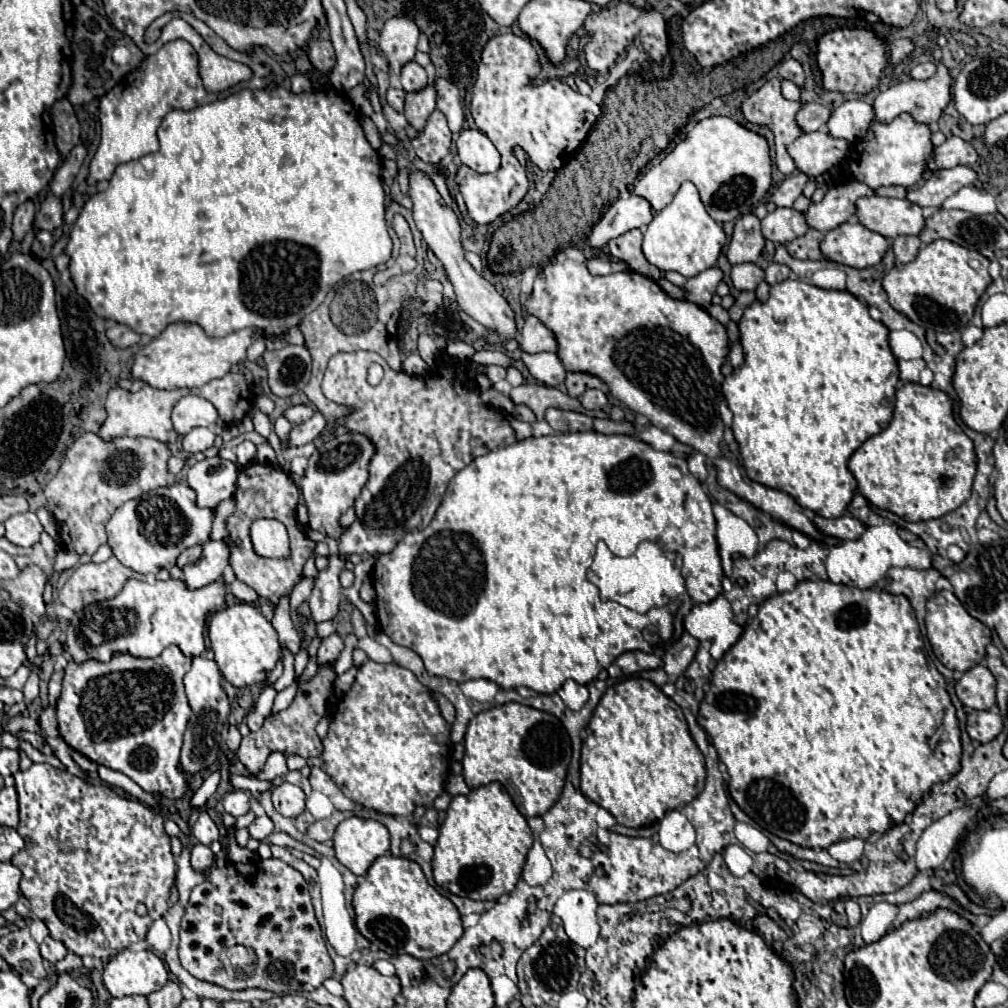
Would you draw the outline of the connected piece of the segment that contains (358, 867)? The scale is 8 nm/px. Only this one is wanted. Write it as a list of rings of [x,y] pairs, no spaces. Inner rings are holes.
[[[347,818],[333,836],[337,860],[357,876],[365,876],[373,860],[389,850],[389,830],[377,820]]]

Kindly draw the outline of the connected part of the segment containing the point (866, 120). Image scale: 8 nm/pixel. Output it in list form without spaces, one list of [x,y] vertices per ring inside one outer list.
[[[847,100],[837,110],[833,110],[833,118],[829,118],[827,128],[835,138],[857,142],[865,136],[865,130],[873,122],[873,118],[875,112],[871,104],[863,100]]]

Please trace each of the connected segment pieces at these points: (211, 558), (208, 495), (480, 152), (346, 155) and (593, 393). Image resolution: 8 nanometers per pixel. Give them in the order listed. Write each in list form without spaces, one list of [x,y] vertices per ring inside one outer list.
[[[207,540],[203,544],[203,556],[183,568],[183,582],[189,588],[201,588],[223,576],[229,564],[229,542],[227,540]]]
[[[219,456],[205,458],[189,468],[187,486],[197,492],[197,504],[217,508],[223,500],[233,498],[239,468]]]
[[[467,128],[461,130],[457,142],[457,154],[461,158],[461,162],[465,166],[469,166],[475,172],[493,172],[499,166],[499,152],[493,146],[493,142],[487,138],[487,134],[483,134],[477,128]]]
[[[282,86],[258,90],[241,90],[225,100],[197,106],[193,110],[173,110],[169,112],[159,130],[159,150],[119,164],[105,192],[91,196],[77,222],[71,228],[65,254],[71,258],[69,272],[77,288],[91,310],[107,320],[129,326],[137,334],[157,338],[173,322],[197,324],[207,336],[227,336],[243,328],[259,328],[267,336],[281,336],[299,320],[313,312],[325,298],[325,294],[341,282],[341,278],[385,264],[391,258],[391,236],[385,222],[385,192],[381,184],[381,158],[379,152],[367,142],[363,128],[357,120],[357,112],[351,102],[337,94],[335,90],[321,90],[319,94],[303,92],[293,94]]]
[[[587,390],[579,400],[587,410],[599,410],[607,404],[607,396],[601,390]]]

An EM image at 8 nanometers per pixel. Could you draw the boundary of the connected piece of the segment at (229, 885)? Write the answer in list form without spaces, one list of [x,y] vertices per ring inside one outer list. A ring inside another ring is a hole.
[[[277,858],[209,868],[207,880],[193,888],[189,906],[185,910],[185,918],[181,920],[179,960],[185,966],[185,970],[189,970],[195,978],[219,984],[229,990],[263,988],[275,994],[289,994],[299,990],[315,990],[323,984],[323,980],[333,976],[333,960],[327,952],[319,922],[313,912],[309,884],[297,870],[285,866],[285,862]],[[235,944],[243,944],[255,954],[255,970],[247,978],[237,978],[235,972],[225,970],[223,966],[223,952]]]

